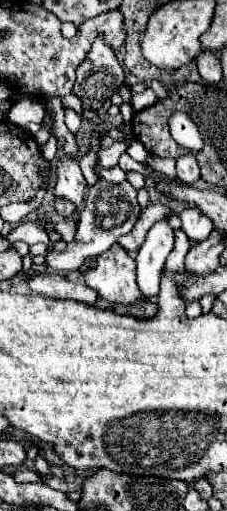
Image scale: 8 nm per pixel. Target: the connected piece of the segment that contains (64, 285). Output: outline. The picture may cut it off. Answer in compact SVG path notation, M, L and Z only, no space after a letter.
M54 271L28 277L28 285L34 293L46 295L52 299L76 299L88 305L94 305L98 301L98 293L94 289L90 289L84 283L74 283L70 279L64 279L60 273L54 273Z

